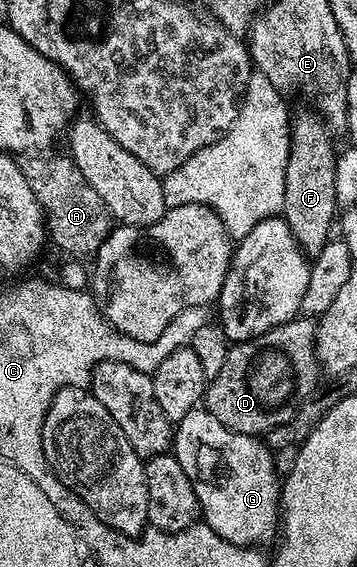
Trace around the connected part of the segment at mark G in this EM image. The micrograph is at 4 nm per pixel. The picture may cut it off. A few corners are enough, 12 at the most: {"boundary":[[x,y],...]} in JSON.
{"boundary":[[198,406],[171,452],[203,523],[248,548],[278,535],[264,439]]}

